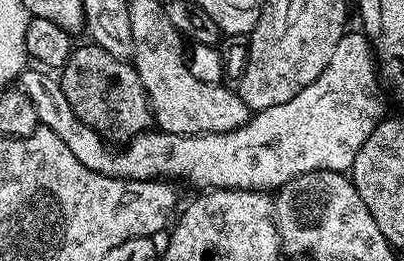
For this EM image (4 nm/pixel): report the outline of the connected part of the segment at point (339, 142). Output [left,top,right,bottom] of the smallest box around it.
[32,30,385,192]

